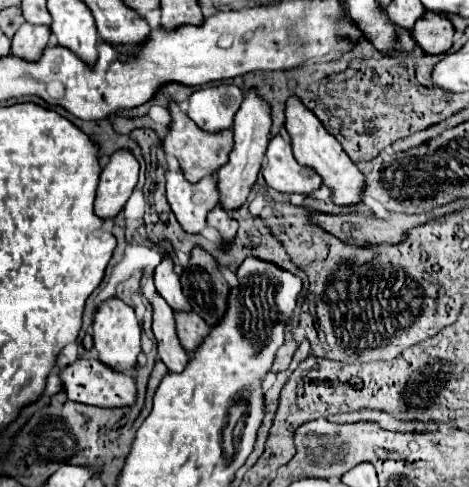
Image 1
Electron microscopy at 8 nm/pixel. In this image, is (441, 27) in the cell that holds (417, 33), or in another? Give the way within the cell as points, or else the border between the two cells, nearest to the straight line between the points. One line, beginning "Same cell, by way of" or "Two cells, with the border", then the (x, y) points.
Same cell, by way of (429, 26)

